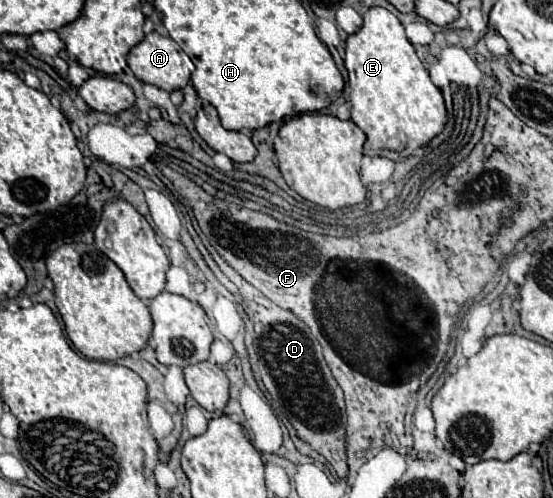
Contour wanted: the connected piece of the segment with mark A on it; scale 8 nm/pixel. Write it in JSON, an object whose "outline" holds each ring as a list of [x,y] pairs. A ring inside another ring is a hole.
{"outline":[[[150,32],[138,46],[134,46],[128,54],[128,66],[140,82],[154,84],[166,92],[182,90],[190,80],[195,66],[189,56],[168,36],[160,36],[158,32]]]}

